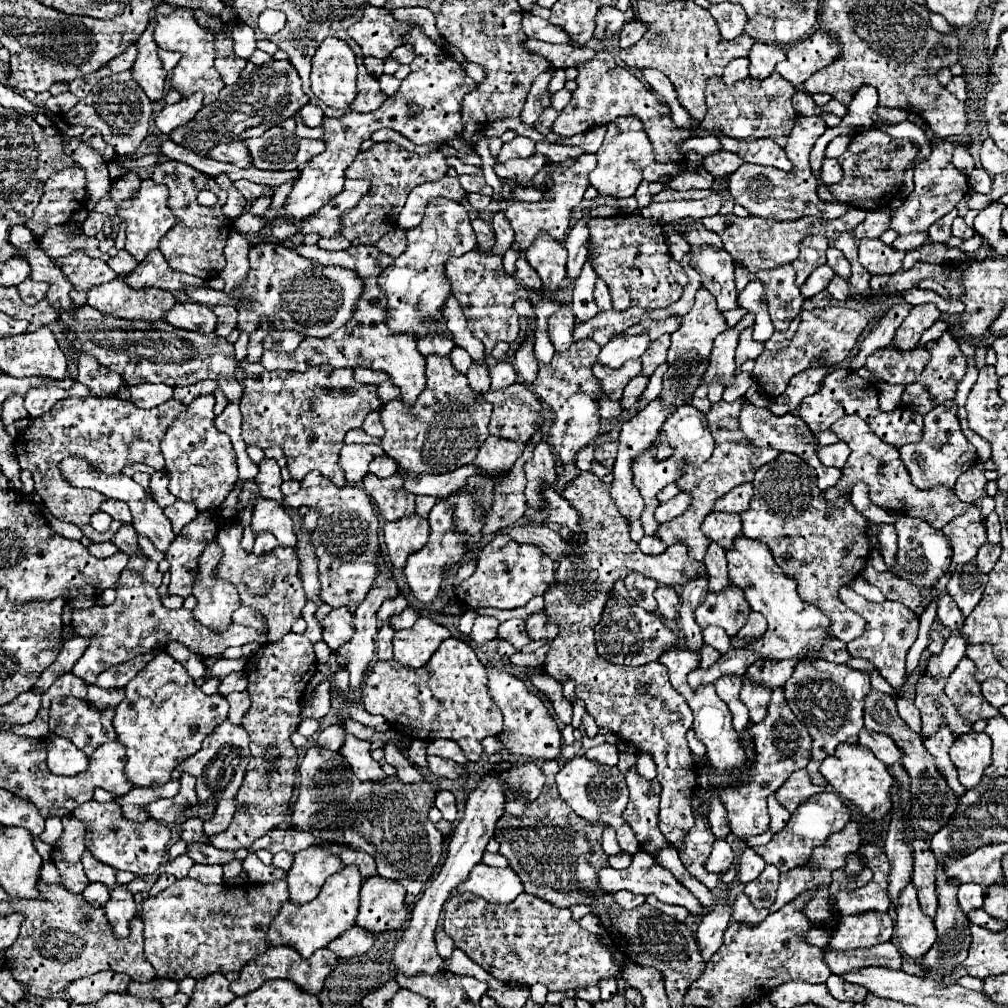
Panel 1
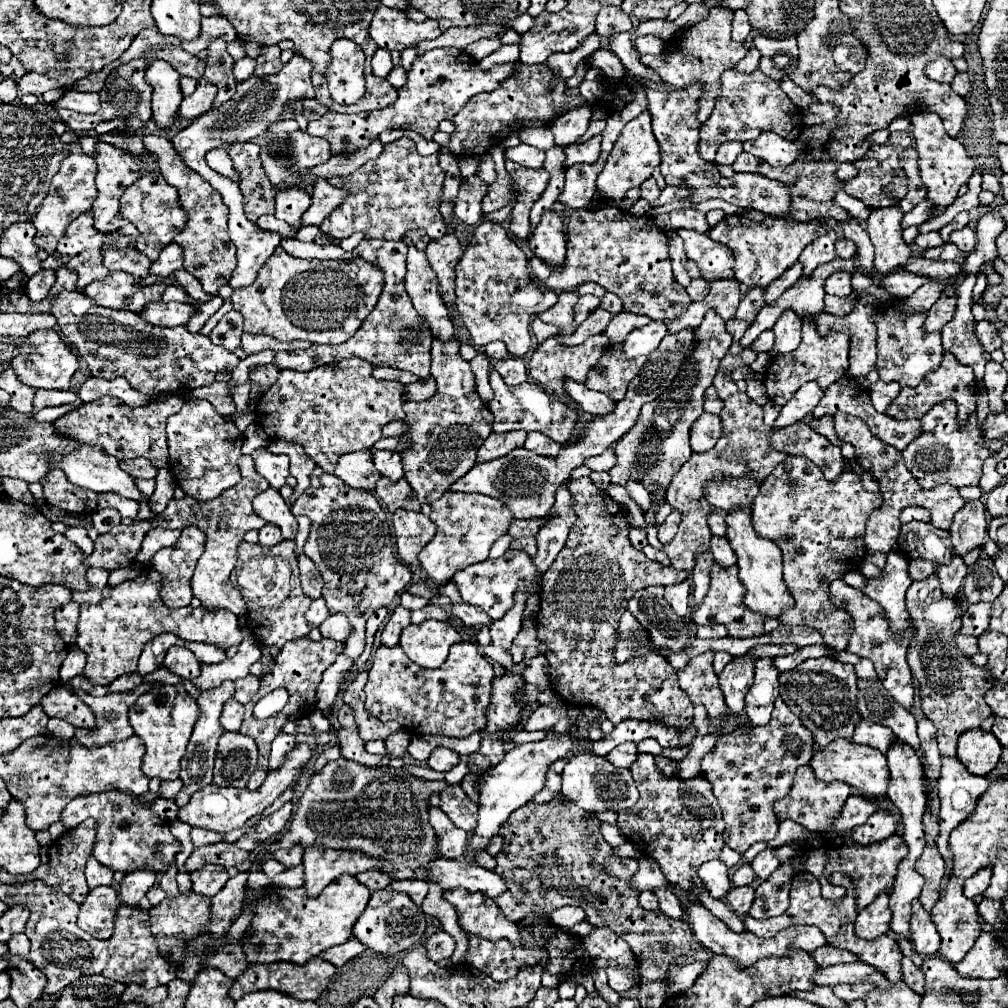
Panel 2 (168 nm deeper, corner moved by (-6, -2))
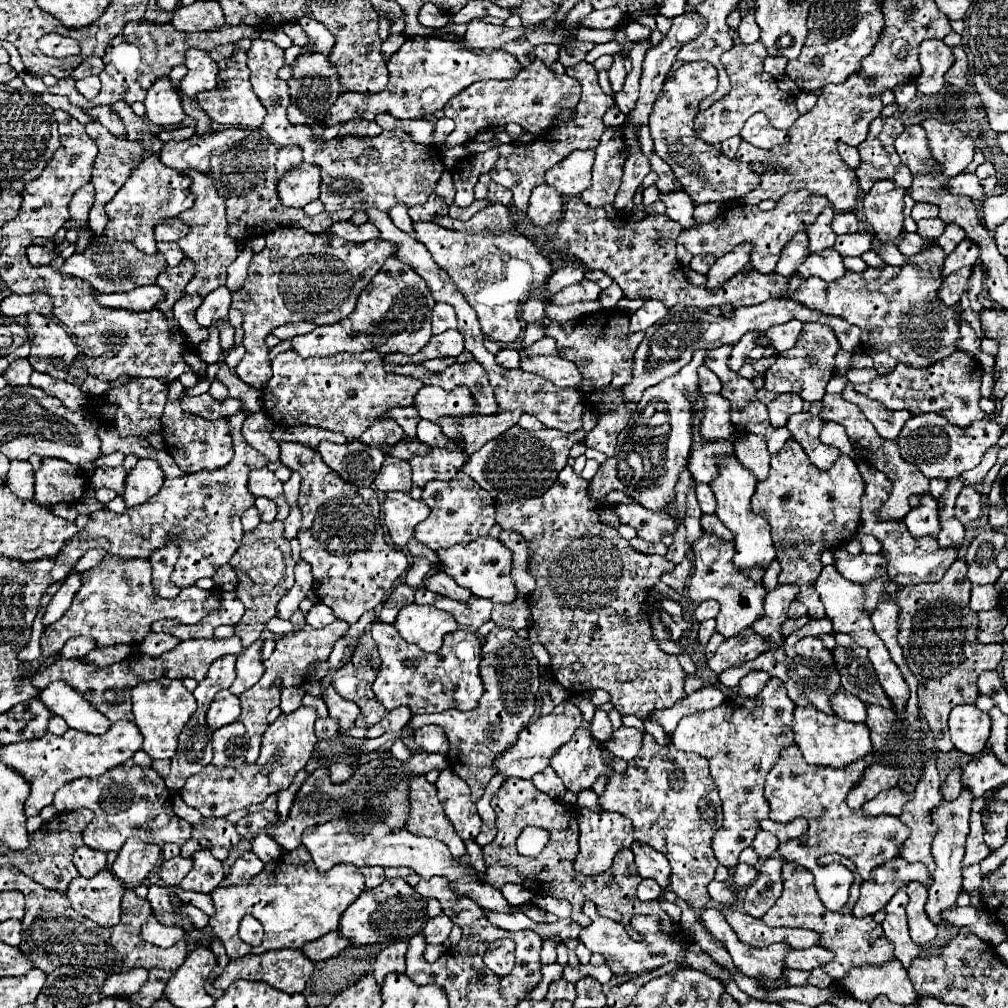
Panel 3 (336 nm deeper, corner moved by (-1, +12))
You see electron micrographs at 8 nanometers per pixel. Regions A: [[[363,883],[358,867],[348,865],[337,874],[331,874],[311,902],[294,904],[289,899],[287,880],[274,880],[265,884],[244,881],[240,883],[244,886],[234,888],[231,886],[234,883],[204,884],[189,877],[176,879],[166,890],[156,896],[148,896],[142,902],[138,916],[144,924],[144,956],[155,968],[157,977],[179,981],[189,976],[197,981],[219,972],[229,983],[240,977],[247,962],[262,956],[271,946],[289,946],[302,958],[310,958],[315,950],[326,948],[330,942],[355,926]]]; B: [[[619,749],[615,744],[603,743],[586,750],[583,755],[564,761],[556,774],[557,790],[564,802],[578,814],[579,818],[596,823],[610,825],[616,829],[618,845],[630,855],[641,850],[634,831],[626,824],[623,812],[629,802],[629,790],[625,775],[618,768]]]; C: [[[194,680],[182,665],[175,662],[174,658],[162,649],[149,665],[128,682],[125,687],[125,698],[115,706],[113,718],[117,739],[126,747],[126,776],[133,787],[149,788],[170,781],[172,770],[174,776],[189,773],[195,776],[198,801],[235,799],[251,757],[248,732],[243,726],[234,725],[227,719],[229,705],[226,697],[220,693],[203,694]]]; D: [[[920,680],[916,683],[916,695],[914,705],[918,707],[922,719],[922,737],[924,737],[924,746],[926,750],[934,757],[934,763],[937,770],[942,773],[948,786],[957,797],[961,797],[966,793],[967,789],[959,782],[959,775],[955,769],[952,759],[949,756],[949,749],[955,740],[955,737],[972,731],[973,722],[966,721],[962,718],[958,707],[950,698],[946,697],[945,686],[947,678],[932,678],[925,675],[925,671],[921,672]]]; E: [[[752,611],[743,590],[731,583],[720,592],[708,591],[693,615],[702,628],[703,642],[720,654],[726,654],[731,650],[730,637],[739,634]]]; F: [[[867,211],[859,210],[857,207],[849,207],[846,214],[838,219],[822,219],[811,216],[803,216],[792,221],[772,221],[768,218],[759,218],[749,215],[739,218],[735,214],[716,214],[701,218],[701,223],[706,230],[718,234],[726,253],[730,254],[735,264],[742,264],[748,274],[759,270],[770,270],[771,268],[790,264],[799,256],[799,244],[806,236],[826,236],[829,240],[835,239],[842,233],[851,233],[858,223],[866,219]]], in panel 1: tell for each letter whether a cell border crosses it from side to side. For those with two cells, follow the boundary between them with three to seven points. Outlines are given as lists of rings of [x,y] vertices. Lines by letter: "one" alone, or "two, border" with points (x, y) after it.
A: two, border (289, 899), (281, 905), (268, 925), (265, 933), (265, 941), (268, 946)
B: two, border (584, 753), (589, 759), (599, 763), (616, 765)
C: two, border (227, 719), (222, 721), (201, 742), (200, 747), (194, 753), (173, 769)
D: two, border (955, 736), (942, 725), (933, 734), (924, 738)
E: two, border (702, 628), (706, 625), (714, 624), (721, 627), (729, 637)
F: one

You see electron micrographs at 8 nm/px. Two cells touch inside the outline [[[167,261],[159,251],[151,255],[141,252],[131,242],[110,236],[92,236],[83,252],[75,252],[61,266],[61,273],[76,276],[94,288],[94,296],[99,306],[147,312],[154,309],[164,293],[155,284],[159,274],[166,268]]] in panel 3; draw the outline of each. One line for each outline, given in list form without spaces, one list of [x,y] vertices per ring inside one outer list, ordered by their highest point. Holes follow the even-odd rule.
[[[92,236],[83,252],[75,252],[61,266],[61,273],[87,282],[94,291],[102,293],[129,292],[141,286],[153,285],[166,268],[167,261],[159,251],[151,255],[141,252],[131,242],[110,236]]]
[[[156,284],[141,286],[129,292],[102,293],[94,291],[94,296],[99,306],[132,310],[132,312],[147,312],[154,309],[159,299],[164,298],[164,293]]]

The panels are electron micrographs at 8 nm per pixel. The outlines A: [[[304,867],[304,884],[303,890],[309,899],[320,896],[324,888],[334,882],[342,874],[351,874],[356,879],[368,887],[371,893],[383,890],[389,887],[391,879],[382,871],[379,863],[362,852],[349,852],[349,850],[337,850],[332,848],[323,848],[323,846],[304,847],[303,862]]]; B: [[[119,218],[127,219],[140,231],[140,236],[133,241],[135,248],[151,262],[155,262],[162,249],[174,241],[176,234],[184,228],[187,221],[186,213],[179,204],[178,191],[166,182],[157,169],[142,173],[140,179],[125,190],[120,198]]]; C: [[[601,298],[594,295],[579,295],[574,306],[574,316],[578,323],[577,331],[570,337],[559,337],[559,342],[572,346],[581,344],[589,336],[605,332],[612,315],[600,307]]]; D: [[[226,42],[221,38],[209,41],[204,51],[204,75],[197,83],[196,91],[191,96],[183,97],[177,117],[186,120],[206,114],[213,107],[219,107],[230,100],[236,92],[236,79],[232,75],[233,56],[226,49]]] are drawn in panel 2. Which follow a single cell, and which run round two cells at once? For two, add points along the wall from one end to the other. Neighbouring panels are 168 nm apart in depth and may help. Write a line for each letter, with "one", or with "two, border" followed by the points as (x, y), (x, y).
A: two, border (381, 870), (377, 868), (367, 869), (359, 872), (356, 876)
B: one
C: two, border (599, 307), (593, 310), (579, 325)
D: two, border (201, 79), (210, 82), (216, 89), (212, 101), (213, 106)

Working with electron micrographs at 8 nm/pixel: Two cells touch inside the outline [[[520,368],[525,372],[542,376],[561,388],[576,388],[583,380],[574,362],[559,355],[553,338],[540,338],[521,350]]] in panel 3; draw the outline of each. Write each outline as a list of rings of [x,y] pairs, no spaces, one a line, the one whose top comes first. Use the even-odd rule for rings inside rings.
[[[540,338],[534,344],[530,344],[521,350],[521,355],[534,357],[540,355],[559,355],[558,348],[553,338]]]
[[[521,355],[520,368],[525,372],[542,376],[550,380],[555,386],[561,388],[576,388],[577,384],[583,380],[574,362],[565,360],[560,355],[540,355],[527,357]]]

